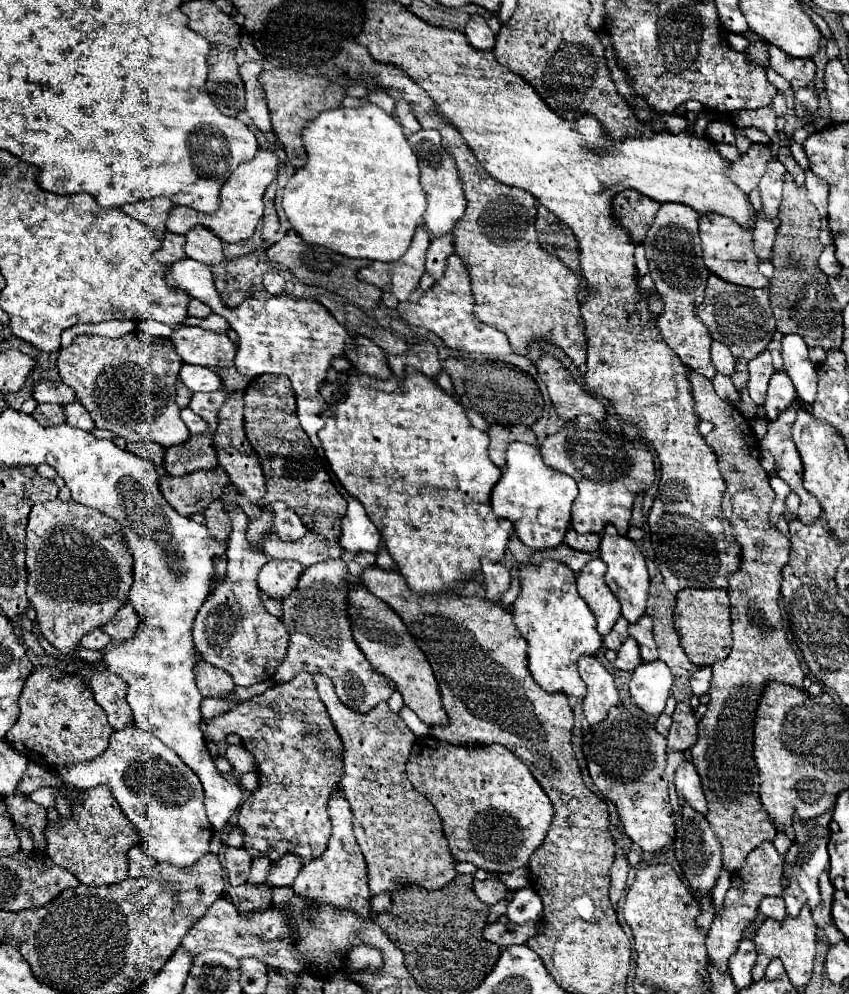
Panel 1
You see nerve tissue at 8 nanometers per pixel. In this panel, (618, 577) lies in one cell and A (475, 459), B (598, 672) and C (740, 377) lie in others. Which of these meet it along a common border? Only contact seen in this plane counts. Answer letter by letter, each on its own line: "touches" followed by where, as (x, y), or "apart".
A: apart
B: apart
C: apart

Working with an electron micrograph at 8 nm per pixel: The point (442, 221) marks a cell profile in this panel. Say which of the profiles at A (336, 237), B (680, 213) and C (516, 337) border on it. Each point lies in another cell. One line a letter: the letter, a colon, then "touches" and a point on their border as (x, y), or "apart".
A: touches (419, 176)
B: apart
C: touches (465, 201)

